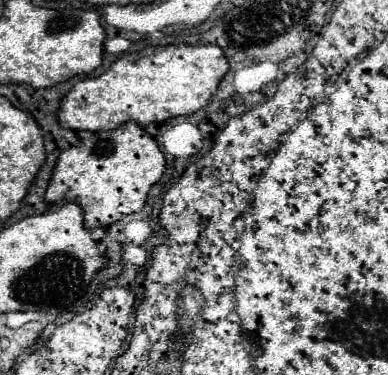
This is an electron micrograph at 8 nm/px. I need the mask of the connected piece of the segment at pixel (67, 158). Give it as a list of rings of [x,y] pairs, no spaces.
[[[136,122],[120,124],[116,130],[96,132],[90,140],[70,146],[58,156],[54,172],[48,182],[46,202],[66,204],[74,202],[82,208],[84,228],[108,228],[132,212],[140,212],[148,190],[164,174],[164,154],[156,140],[148,136]]]

